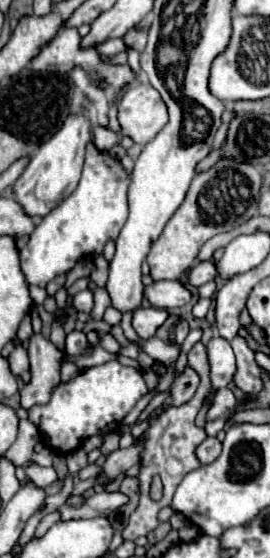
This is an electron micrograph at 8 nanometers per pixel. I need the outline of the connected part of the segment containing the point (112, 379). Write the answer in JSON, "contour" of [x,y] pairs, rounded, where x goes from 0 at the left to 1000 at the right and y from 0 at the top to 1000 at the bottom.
{"contour":[[[404,645],[374,656],[337,656],[196,695],[189,717],[174,724],[137,724],[107,731],[107,756],[122,756],[167,785],[167,799],[211,814],[278,810],[300,792],[352,778],[411,774],[441,763],[470,738],[493,735],[507,717],[537,710],[544,688],[522,663],[448,656],[433,645]]]}

